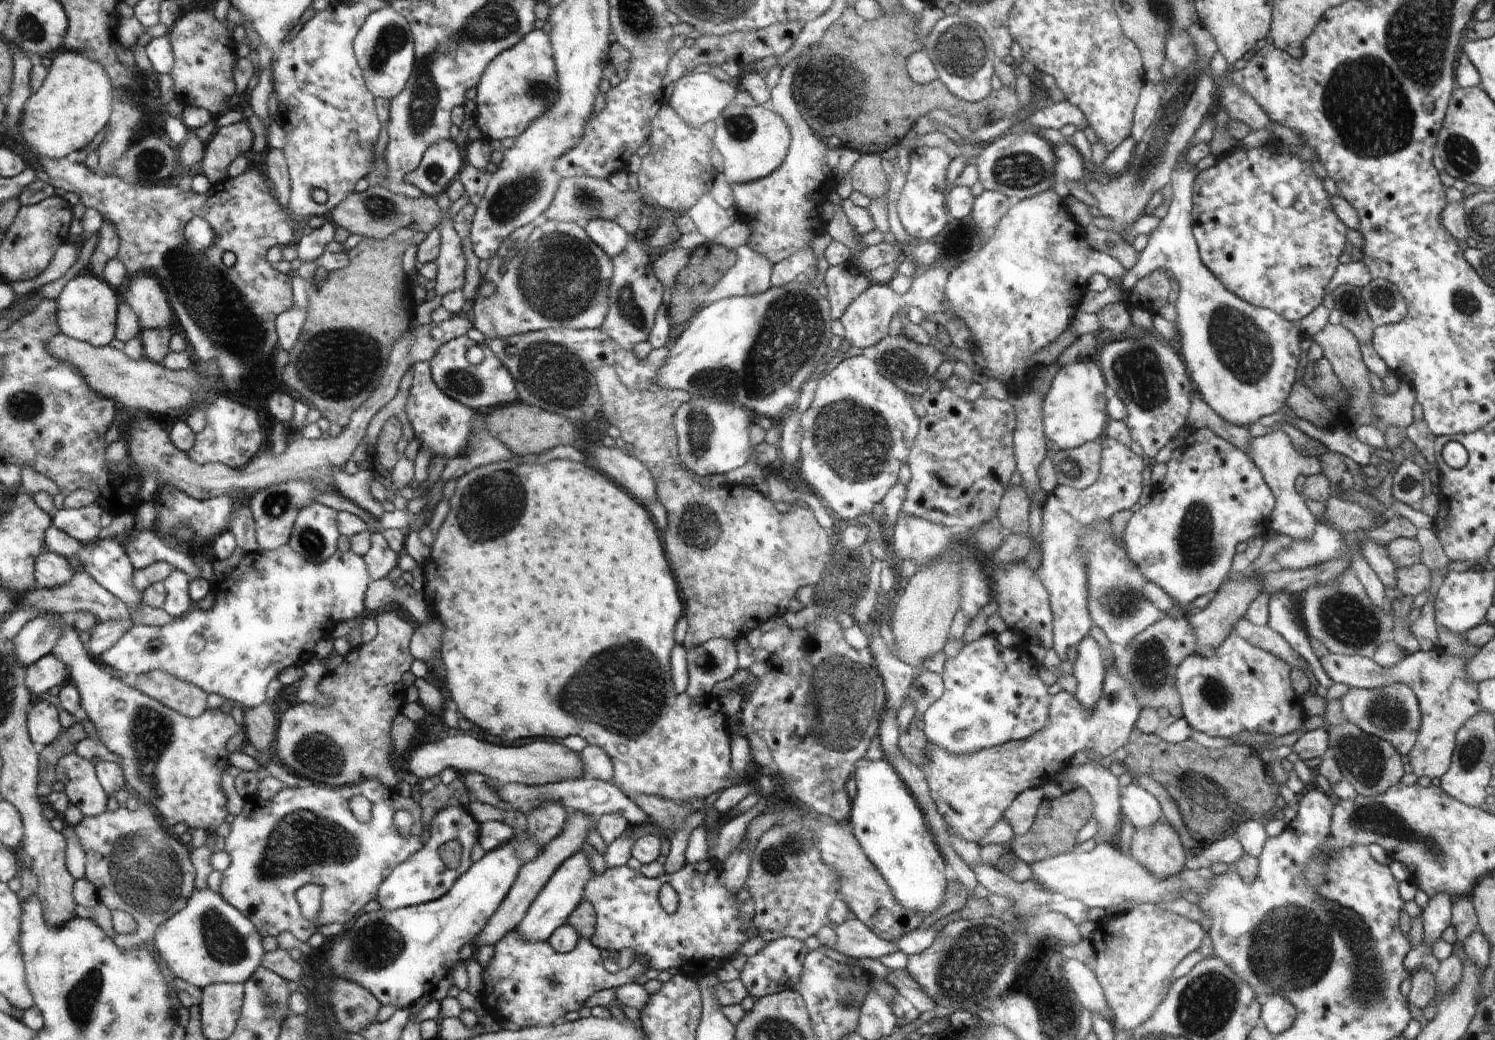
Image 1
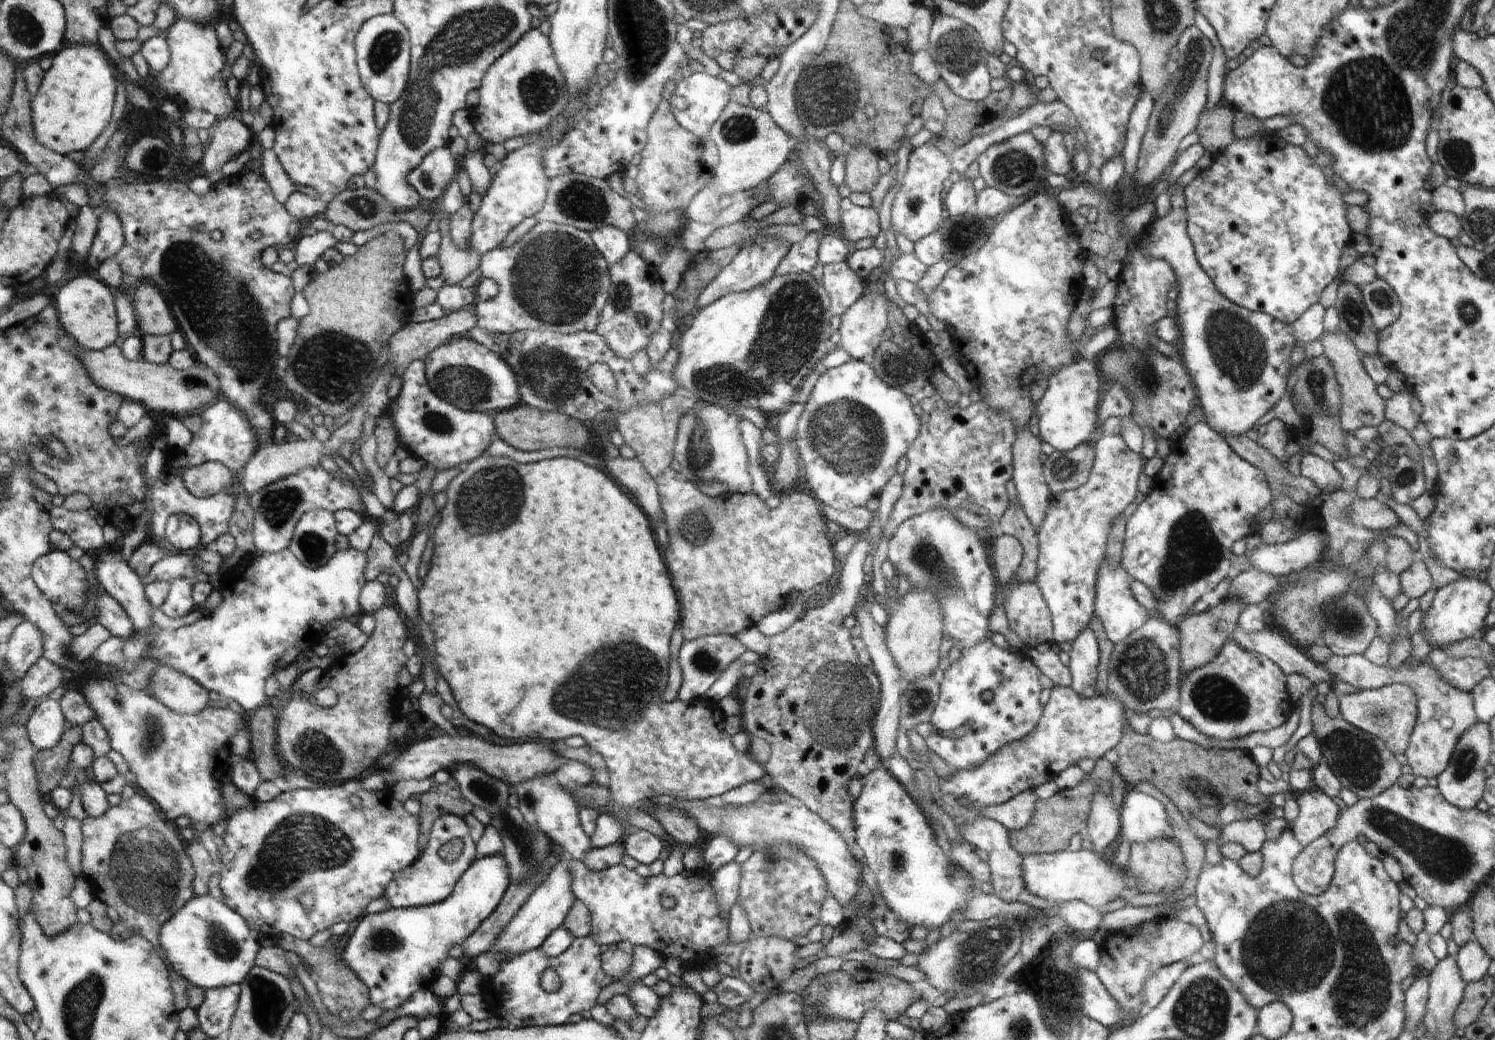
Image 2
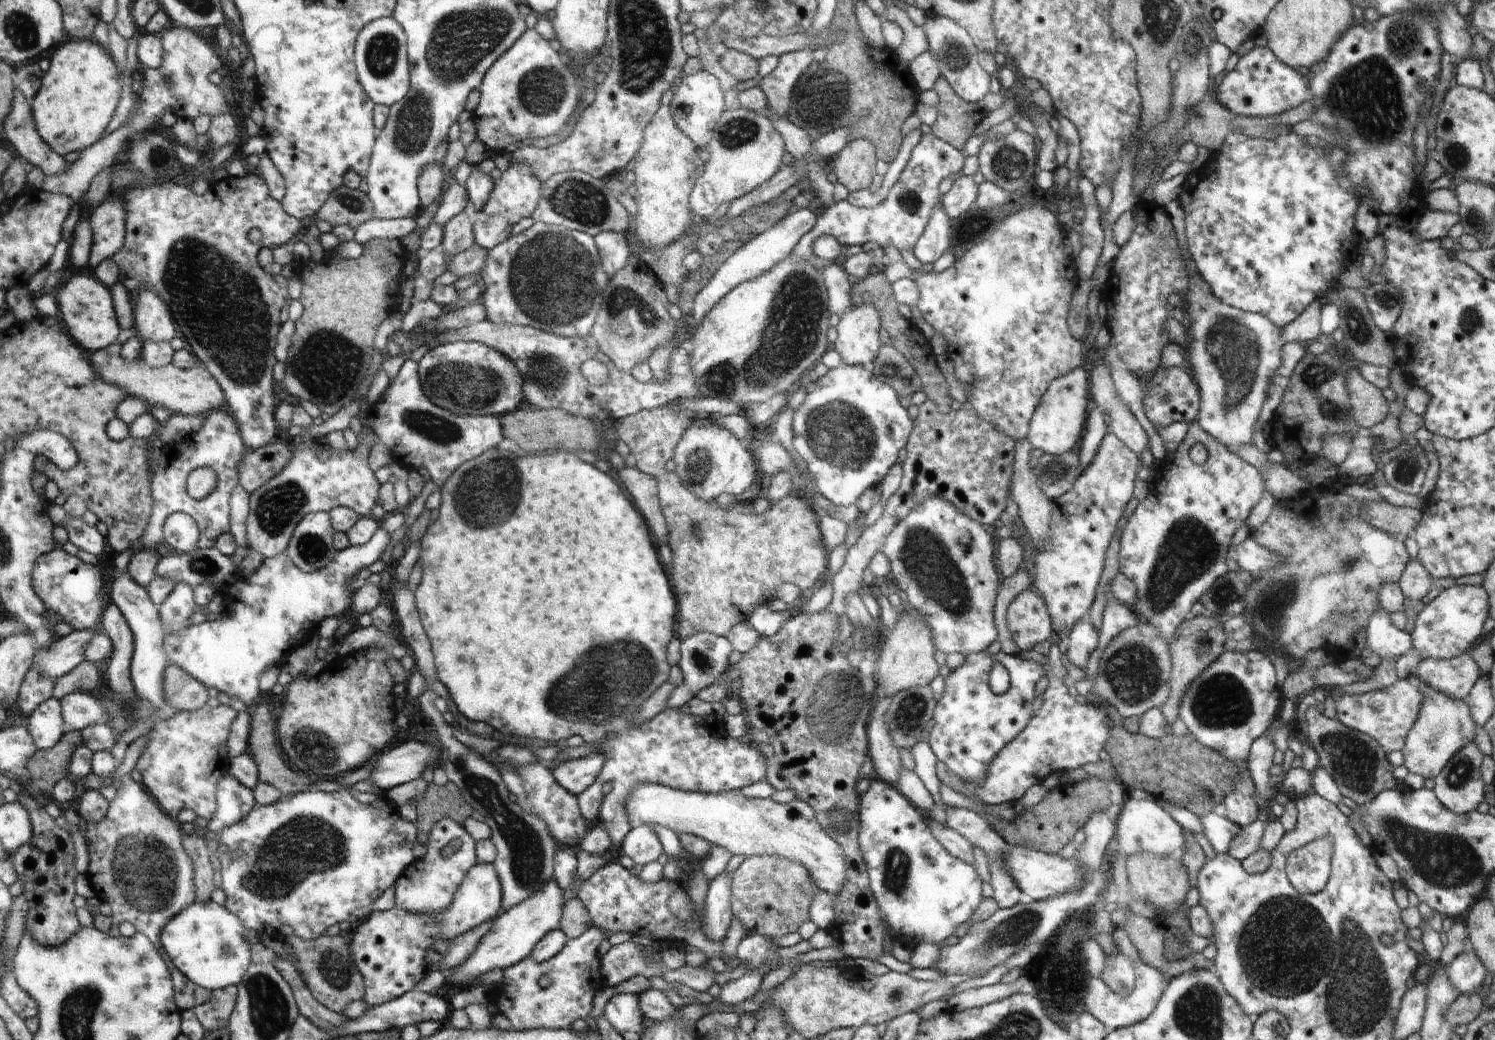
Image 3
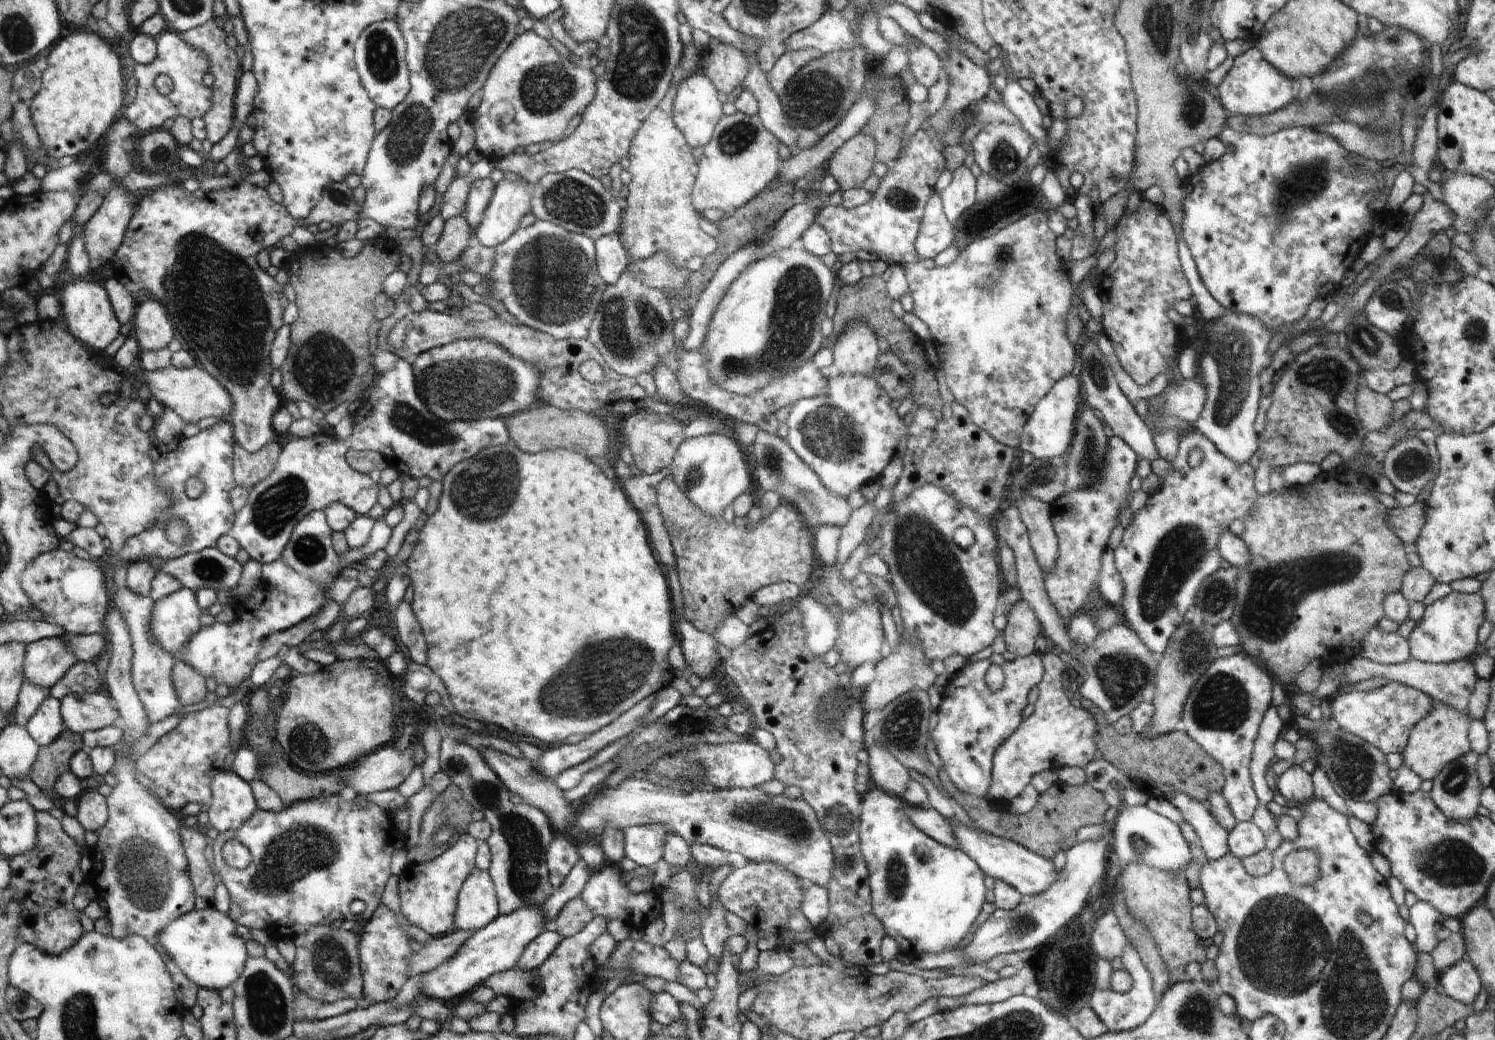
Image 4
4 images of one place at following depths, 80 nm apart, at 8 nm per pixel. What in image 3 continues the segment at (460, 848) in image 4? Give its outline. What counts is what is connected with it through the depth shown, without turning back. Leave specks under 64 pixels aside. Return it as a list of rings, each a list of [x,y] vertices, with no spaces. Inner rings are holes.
[[[462,826],[458,830],[450,830],[452,836],[458,836],[462,842],[462,848],[454,852],[452,856],[442,856],[440,848],[438,850],[427,850],[421,858],[414,860],[412,865],[408,865],[399,880],[394,885],[395,906],[399,909],[420,914],[441,913],[451,905],[454,893],[460,886],[464,875],[478,862],[477,848],[474,840],[466,834]]]

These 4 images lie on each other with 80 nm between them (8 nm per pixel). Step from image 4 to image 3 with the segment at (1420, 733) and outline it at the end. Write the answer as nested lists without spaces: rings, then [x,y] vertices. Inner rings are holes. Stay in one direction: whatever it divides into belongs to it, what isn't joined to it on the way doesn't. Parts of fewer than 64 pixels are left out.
[[[1422,679],[1414,680],[1416,687],[1423,692],[1417,721],[1412,725],[1405,738],[1405,745],[1401,750],[1404,766],[1410,773],[1422,778],[1436,778],[1440,771],[1448,764],[1448,760],[1465,744],[1475,738],[1478,727],[1472,720],[1467,702],[1453,696],[1448,696],[1432,688]]]

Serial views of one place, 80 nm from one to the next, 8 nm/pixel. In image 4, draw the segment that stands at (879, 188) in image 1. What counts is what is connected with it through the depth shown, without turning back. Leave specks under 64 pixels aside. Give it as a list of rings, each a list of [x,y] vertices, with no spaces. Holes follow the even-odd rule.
[[[860,132],[836,150],[823,171],[834,176],[844,191],[862,189],[864,181],[873,174],[875,150],[874,138]]]

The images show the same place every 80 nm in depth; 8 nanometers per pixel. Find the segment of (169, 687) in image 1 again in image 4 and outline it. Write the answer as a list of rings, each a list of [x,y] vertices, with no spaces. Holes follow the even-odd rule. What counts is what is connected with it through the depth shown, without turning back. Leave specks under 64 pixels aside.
[[[176,661],[171,672],[172,682],[179,704],[190,706],[205,701],[206,680],[192,665]]]

